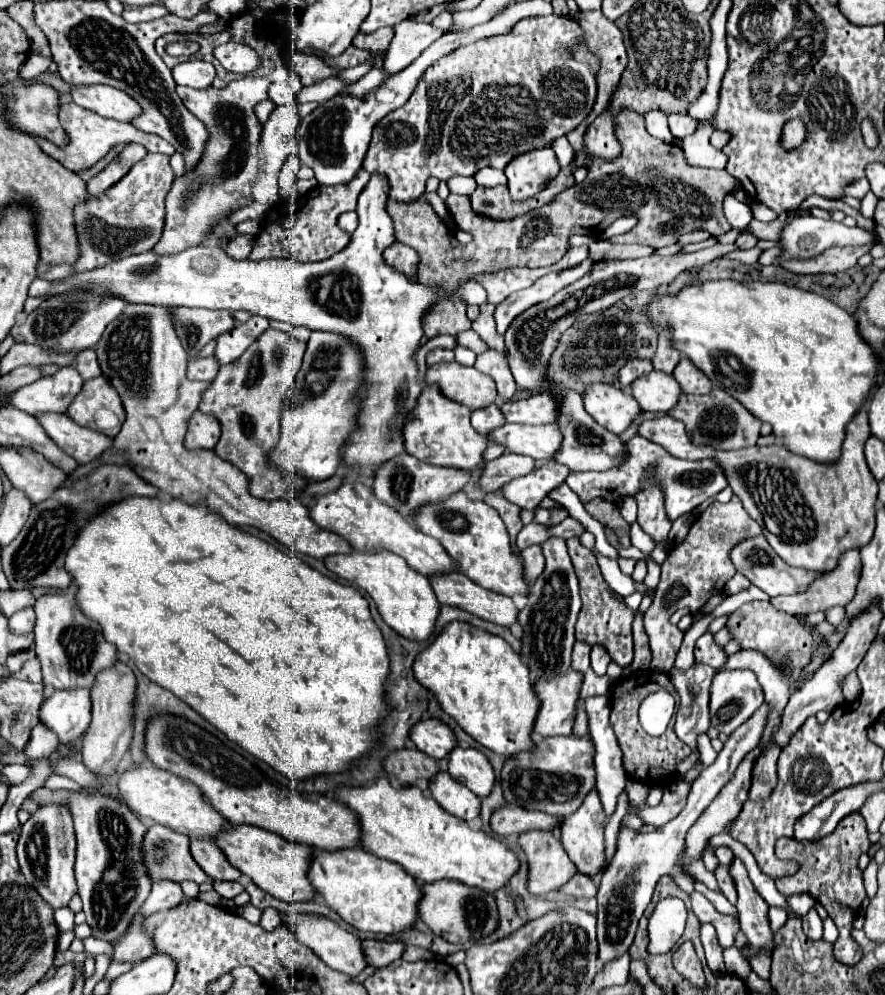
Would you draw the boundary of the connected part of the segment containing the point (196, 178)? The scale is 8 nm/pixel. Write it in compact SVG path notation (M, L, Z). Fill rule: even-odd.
M242 77L234 83L230 83L224 89L214 89L214 87L206 87L206 89L190 89L190 87L178 87L178 95L184 101L186 109L196 115L210 131L210 141L204 147L204 155L200 157L200 163L186 171L182 177L174 179L172 189L166 195L166 223L164 223L164 231L160 237L160 243L156 243L156 247L152 251L156 251L158 255L176 255L188 247L196 247L200 243L204 243L208 237L214 235L216 227L226 221L234 211L250 205L254 201L252 193L250 193L250 185L256 179L256 145L260 141L260 125L258 119L254 115L254 105L268 99L268 87L270 81L266 77Z

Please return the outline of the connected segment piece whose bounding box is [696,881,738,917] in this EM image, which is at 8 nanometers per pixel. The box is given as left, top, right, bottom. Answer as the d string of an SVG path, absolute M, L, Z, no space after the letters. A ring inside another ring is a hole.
M696 881L696 891L704 893L718 912L730 913L730 915L738 917L736 906L728 903L728 899L724 895L720 895L720 891L711 891L704 883L700 883L700 881Z

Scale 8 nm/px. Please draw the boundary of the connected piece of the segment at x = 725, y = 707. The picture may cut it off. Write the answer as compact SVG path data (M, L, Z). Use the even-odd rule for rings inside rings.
M736 669L736 671L718 671L714 675L712 687L710 687L710 719L712 719L712 727L716 727L718 731L730 735L762 703L764 703L764 691L762 691L762 687L756 681L756 675L752 671Z

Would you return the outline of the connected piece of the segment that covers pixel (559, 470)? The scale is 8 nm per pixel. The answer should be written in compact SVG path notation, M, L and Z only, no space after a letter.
M546 461L540 469L534 469L526 477L518 477L506 483L502 487L502 497L520 509L534 509L548 495L548 491L564 483L568 473L568 467L556 461Z

